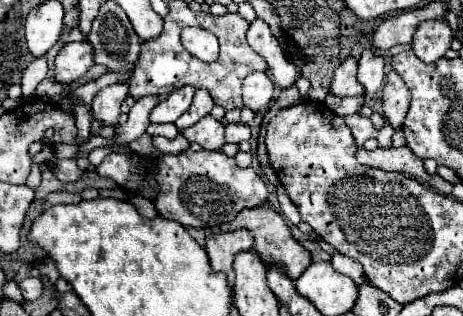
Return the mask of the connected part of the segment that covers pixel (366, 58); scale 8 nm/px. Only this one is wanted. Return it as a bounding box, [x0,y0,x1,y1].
[358,48,386,94]

